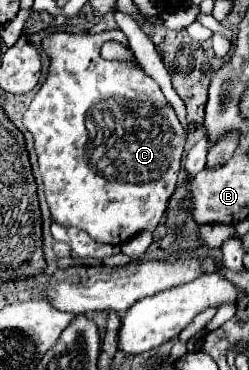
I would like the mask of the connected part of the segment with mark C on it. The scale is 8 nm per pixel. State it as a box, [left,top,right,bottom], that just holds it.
[23,29,187,245]

